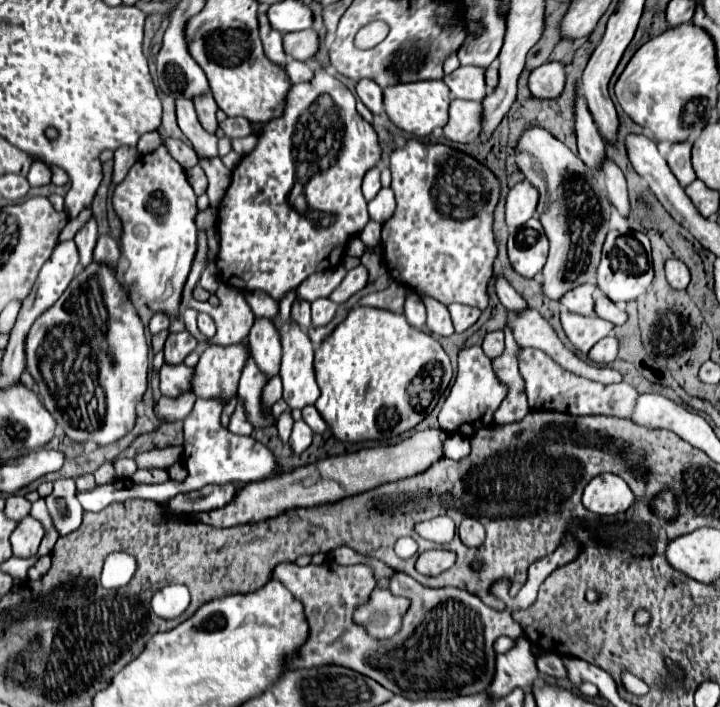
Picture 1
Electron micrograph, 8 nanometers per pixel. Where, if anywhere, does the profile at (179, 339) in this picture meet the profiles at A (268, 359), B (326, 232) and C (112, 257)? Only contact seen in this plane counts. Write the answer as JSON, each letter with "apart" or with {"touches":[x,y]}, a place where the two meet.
{"A":"apart","B":"apart","C":"apart"}

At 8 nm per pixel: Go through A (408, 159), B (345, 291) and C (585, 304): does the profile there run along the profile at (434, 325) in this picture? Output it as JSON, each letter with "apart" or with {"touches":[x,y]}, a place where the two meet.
{"A":{"touches":[439,302]},"B":"apart","C":"apart"}

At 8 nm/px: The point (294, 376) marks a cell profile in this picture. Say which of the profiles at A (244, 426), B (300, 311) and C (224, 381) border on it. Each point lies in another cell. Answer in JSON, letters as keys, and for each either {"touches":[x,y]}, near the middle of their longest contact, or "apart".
{"A":"apart","B":{"touches":[298,325]},"C":"apart"}

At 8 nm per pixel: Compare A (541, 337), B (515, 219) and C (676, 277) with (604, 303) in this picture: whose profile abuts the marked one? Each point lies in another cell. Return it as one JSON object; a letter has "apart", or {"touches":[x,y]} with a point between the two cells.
{"A":"apart","B":"apart","C":"apart"}

